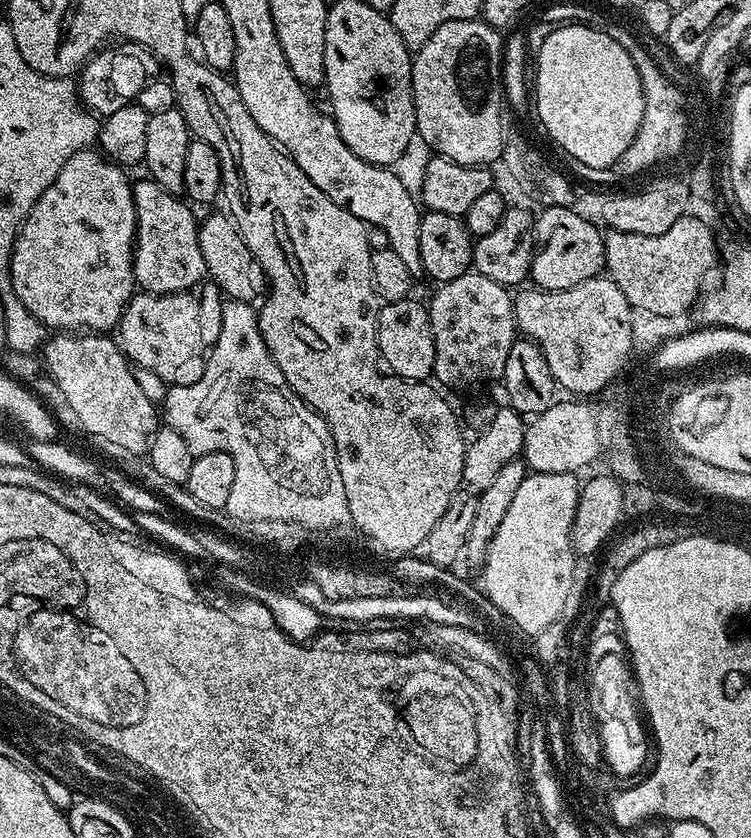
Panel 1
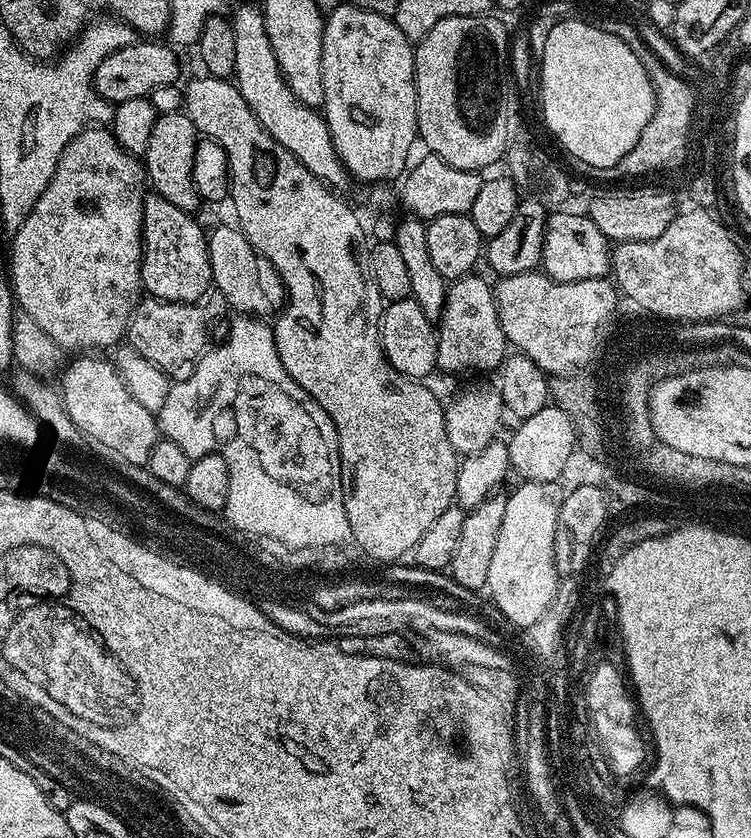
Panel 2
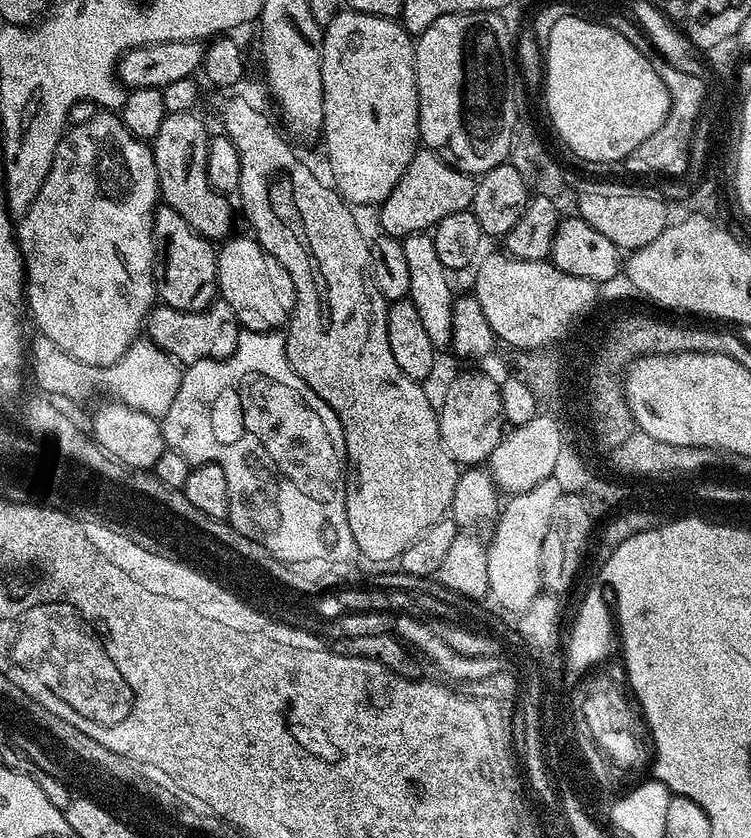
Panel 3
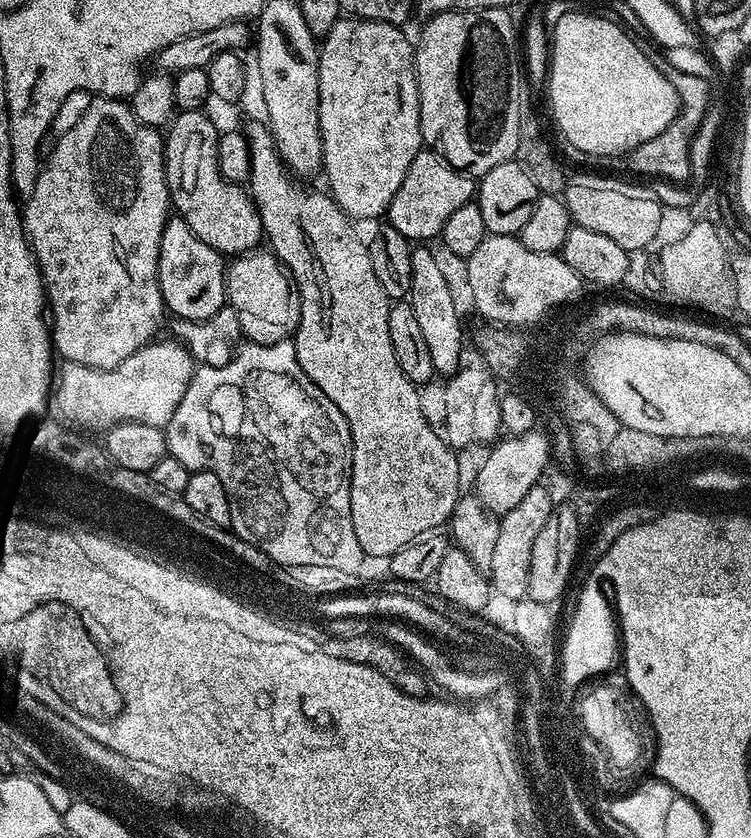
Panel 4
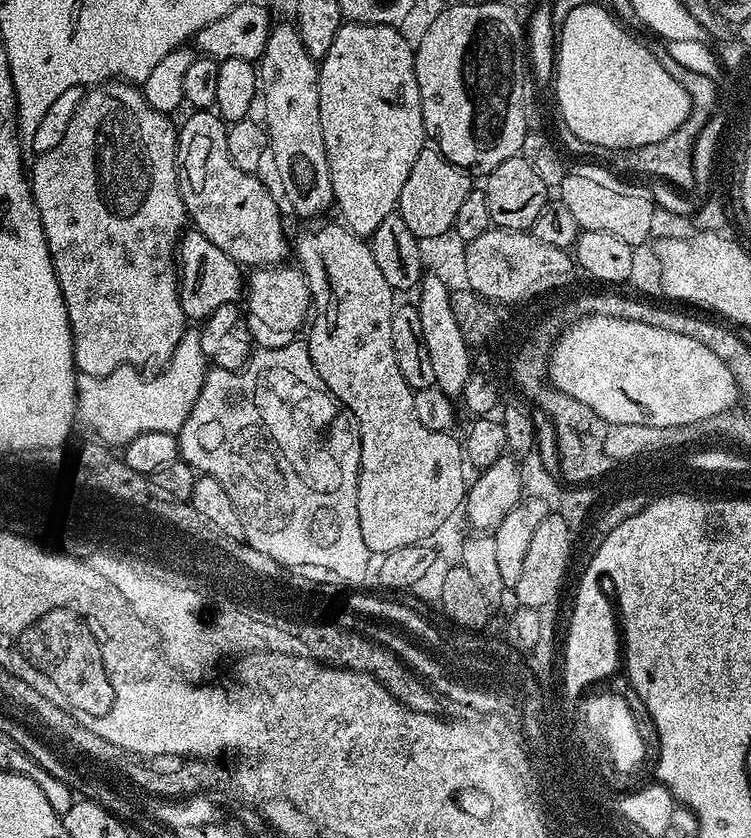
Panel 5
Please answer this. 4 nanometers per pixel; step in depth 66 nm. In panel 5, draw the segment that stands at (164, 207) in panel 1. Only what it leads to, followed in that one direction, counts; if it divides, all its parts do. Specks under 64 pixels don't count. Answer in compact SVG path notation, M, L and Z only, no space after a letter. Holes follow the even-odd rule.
M188 230L181 236L176 249L176 266L180 306L189 321L207 320L214 310L218 310L218 306L236 304L239 296L241 299L245 291L246 276L241 265L236 264L234 258L230 258L230 254L218 250L218 246L210 242L210 238L206 238L198 231Z

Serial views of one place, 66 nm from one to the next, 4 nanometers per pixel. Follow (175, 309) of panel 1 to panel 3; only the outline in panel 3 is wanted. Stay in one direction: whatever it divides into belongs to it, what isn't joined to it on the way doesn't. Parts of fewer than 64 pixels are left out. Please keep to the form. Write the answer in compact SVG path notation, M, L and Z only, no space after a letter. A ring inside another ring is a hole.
M213 302L202 312L179 312L167 306L156 306L146 321L147 339L184 366L198 360L225 360L234 354L241 331L234 310L223 302Z

